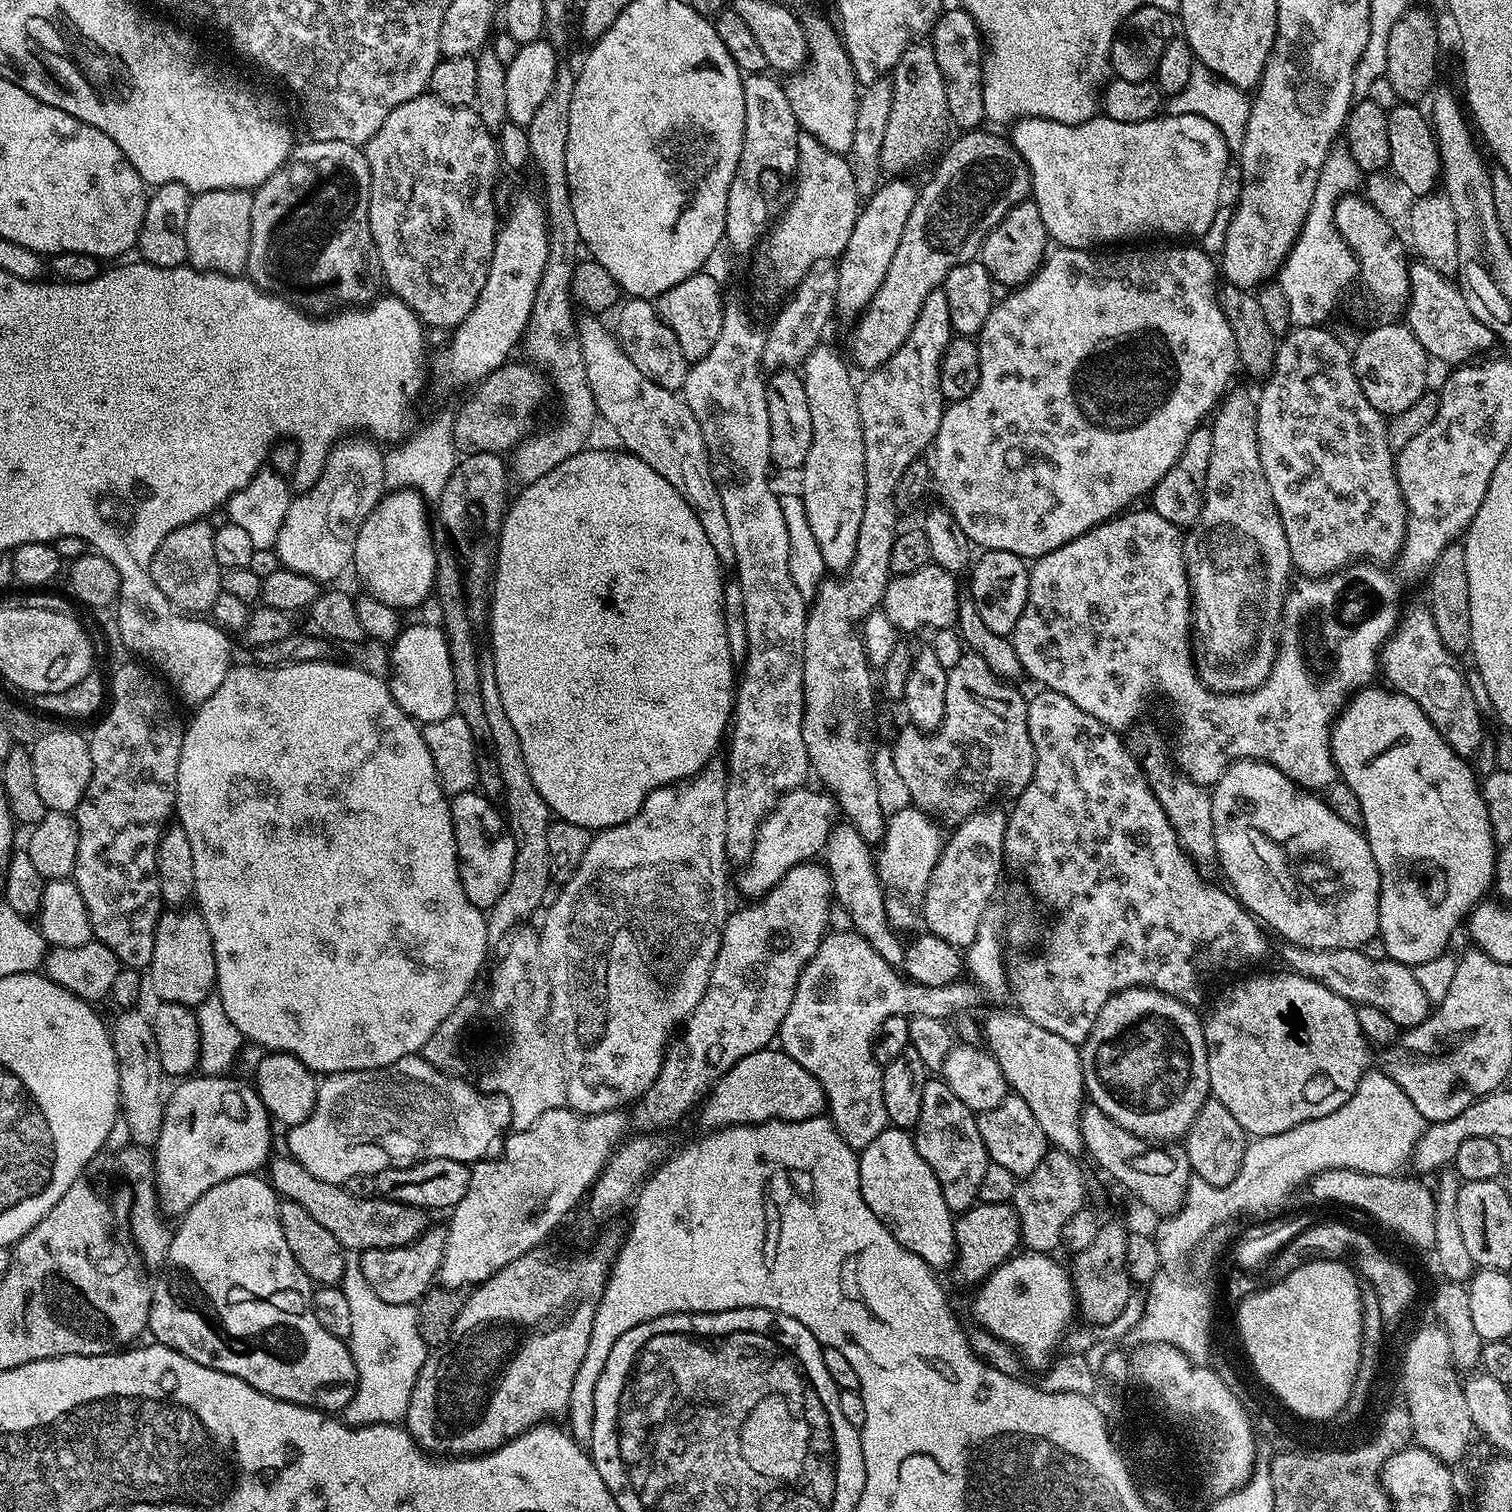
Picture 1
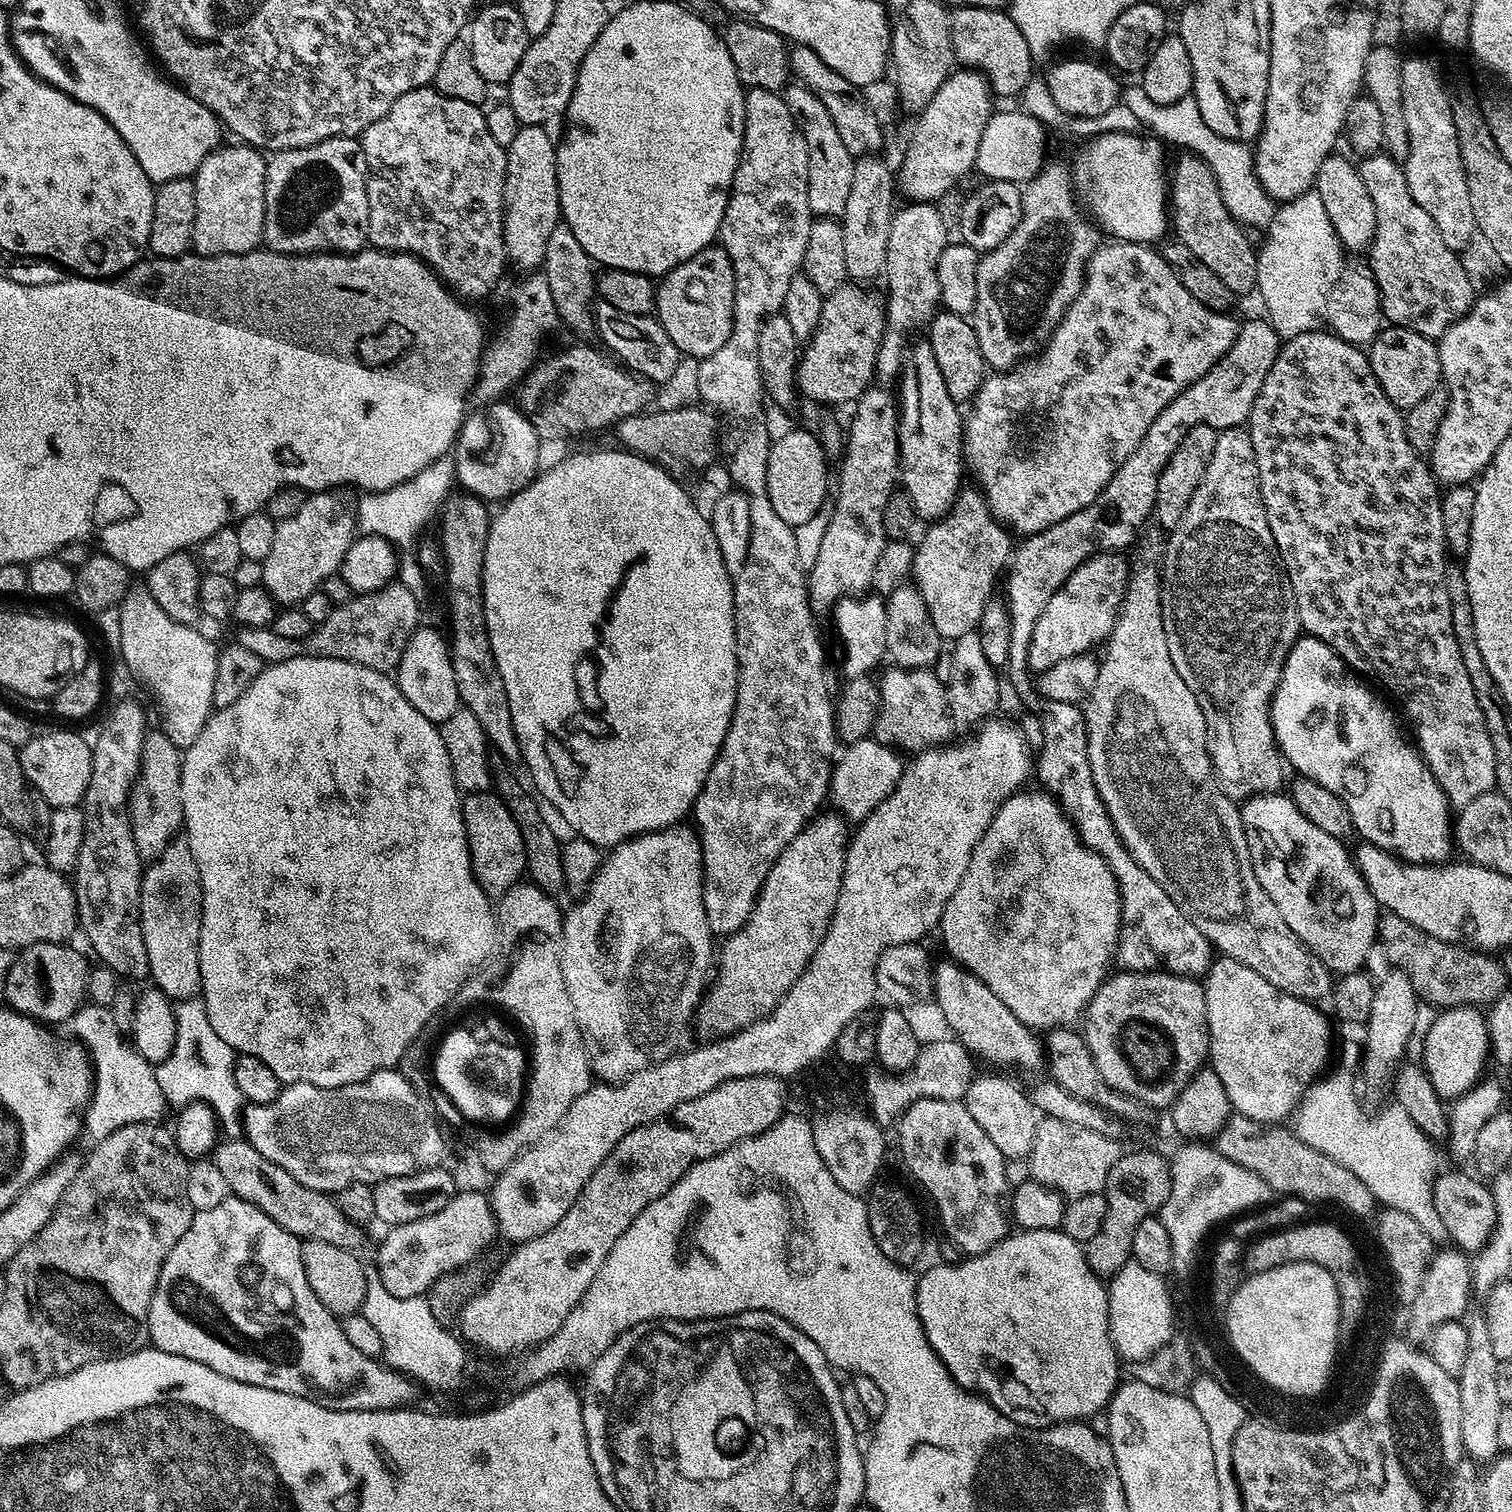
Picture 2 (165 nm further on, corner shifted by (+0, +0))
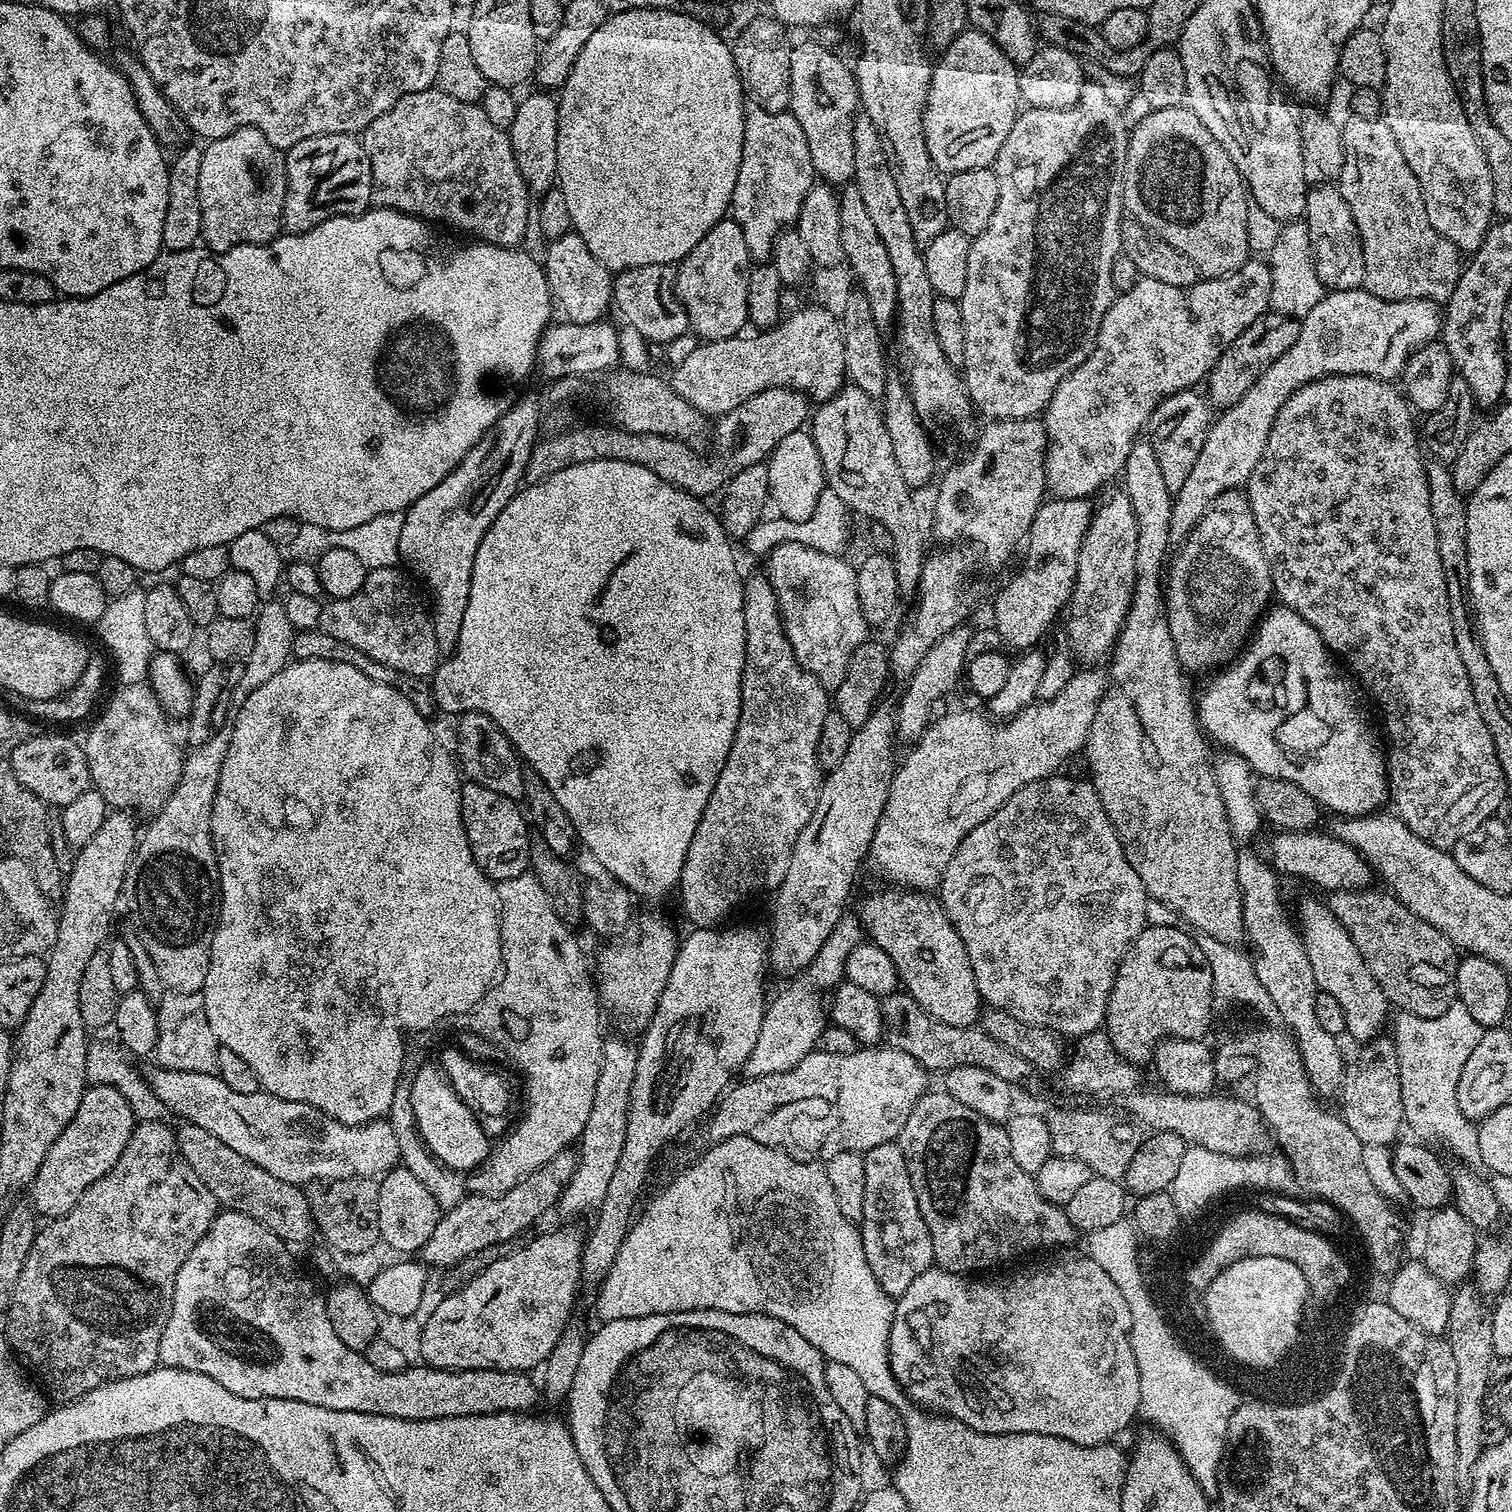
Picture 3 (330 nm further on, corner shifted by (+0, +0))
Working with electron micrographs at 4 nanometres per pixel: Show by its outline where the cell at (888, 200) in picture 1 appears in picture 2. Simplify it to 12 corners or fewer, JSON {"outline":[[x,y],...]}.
{"outline":[[956,70],[919,112],[898,188],[940,199],[976,167],[994,111]]}

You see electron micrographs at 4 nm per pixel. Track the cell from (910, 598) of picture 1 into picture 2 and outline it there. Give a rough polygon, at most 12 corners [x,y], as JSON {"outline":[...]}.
{"outline":[[965,487],[911,579],[948,642],[979,629],[1013,533]]}

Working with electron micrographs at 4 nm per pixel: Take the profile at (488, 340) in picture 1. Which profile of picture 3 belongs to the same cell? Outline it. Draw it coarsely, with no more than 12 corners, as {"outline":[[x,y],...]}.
{"outline":[[555,95],[523,97],[506,129],[529,193],[557,183]]}

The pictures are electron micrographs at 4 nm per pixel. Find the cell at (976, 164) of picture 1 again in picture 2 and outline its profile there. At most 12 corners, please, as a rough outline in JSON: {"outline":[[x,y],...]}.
{"outline":[[845,282],[796,365],[801,397],[860,399],[876,375],[886,308]]}

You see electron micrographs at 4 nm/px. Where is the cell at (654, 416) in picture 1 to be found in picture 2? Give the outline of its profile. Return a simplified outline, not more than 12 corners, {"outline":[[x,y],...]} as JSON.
{"outline":[[561,222],[542,271],[576,332],[594,328],[593,257]]}

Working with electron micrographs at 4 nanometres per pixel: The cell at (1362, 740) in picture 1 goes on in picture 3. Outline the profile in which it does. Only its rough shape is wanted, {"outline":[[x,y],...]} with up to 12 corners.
{"outline":[[1274,608],[1199,694],[1257,777],[1341,817],[1390,800],[1357,681]]}

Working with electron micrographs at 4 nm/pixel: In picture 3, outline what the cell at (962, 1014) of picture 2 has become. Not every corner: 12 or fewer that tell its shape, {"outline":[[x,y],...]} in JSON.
{"outline":[[884,886],[867,939],[946,1026],[981,1019],[966,946],[935,895]]}

